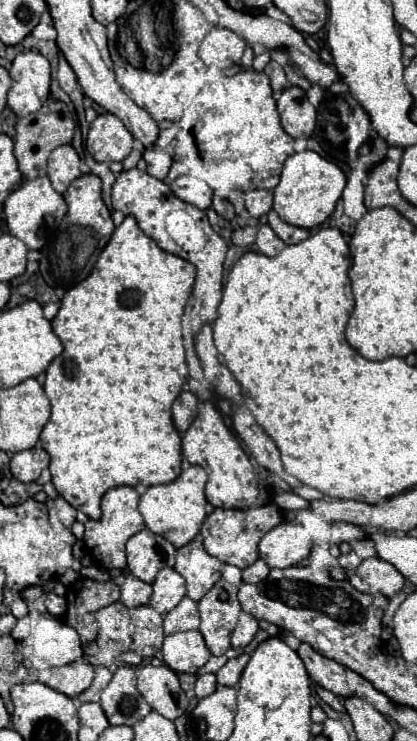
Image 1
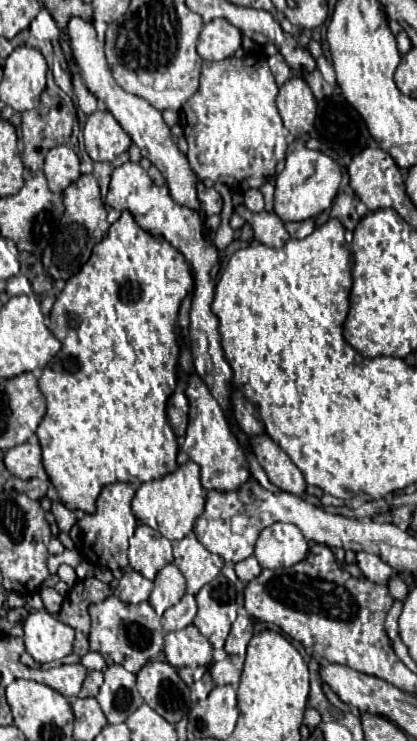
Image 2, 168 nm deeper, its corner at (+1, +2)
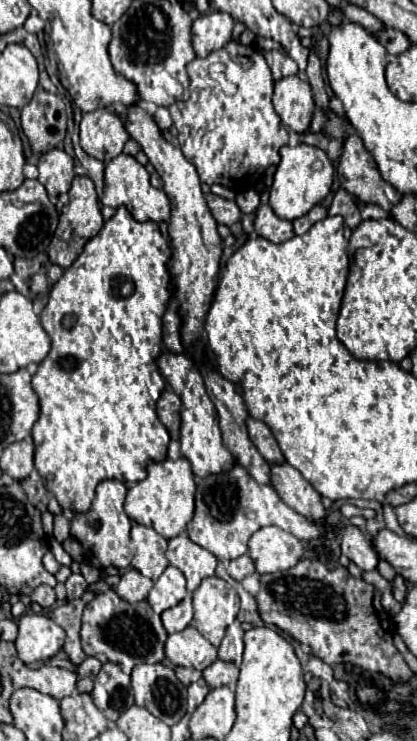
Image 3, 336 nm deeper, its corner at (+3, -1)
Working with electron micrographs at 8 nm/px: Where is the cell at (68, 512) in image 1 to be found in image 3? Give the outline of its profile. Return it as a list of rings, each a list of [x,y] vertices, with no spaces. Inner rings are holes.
[[[62,514],[54,516],[54,538],[58,542],[64,542],[66,538],[70,538],[70,520]]]

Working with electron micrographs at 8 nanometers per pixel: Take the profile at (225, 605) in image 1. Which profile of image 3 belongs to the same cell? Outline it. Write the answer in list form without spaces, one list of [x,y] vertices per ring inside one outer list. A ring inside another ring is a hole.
[[[210,576],[202,580],[202,584],[194,590],[194,620],[192,626],[212,642],[212,646],[220,646],[226,628],[236,620],[240,600],[234,588],[218,576]]]

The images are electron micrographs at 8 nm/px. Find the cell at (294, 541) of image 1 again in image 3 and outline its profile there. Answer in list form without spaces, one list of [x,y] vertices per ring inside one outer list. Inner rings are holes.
[[[266,526],[252,534],[248,542],[248,556],[258,574],[272,574],[292,568],[304,554],[302,542],[278,526]]]

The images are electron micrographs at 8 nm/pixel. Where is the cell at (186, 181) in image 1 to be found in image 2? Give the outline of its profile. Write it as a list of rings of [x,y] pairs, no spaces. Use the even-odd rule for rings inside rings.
[[[198,183],[198,197],[202,201],[202,211],[210,217],[210,215],[220,215],[222,211],[222,197],[214,187],[204,187],[202,183]]]

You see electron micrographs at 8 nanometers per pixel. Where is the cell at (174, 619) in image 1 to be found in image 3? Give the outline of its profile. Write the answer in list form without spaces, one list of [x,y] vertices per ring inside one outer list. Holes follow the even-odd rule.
[[[190,594],[182,602],[178,602],[174,608],[168,608],[166,612],[162,612],[162,624],[164,624],[168,634],[184,630],[190,622],[192,622],[192,598],[190,598]]]

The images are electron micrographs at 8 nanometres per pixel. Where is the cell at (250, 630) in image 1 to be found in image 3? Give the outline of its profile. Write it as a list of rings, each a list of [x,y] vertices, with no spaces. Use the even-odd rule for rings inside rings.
[[[236,620],[234,624],[228,626],[226,630],[226,636],[218,648],[218,658],[224,660],[224,662],[234,662],[234,664],[240,664],[242,662],[242,652],[244,652],[244,630],[240,626],[240,622]]]

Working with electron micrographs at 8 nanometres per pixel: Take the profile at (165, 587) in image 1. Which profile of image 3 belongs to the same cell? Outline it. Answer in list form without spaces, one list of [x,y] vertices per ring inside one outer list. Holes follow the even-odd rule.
[[[168,566],[162,572],[162,576],[154,582],[150,596],[148,596],[148,604],[152,606],[152,610],[156,614],[160,614],[160,612],[176,606],[186,594],[188,594],[188,590],[186,590],[184,574],[178,568]]]

